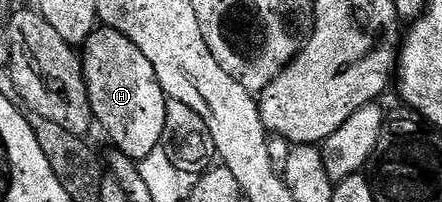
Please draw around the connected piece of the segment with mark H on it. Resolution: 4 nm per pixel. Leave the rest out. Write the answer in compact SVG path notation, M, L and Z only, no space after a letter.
M110 29L96 30L87 40L81 51L83 61L83 76L87 82L87 92L91 98L91 107L95 111L94 118L111 134L111 139L118 150L124 151L129 158L136 161L143 160L153 150L161 146L167 130L167 96L163 94L163 87L157 81L155 67L149 65L149 57L129 41L121 33Z

